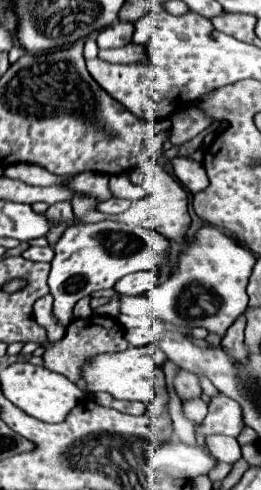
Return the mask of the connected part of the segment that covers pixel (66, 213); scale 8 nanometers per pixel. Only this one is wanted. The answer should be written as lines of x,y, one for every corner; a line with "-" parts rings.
57,203
57,205
51,205
51,207
47,209
47,219
49,219
49,223
53,225
53,229
45,235
45,239
49,241
51,247
59,241
59,237
63,235
63,231
65,231
69,225
77,223
77,219
75,219
73,209
71,209
69,203

